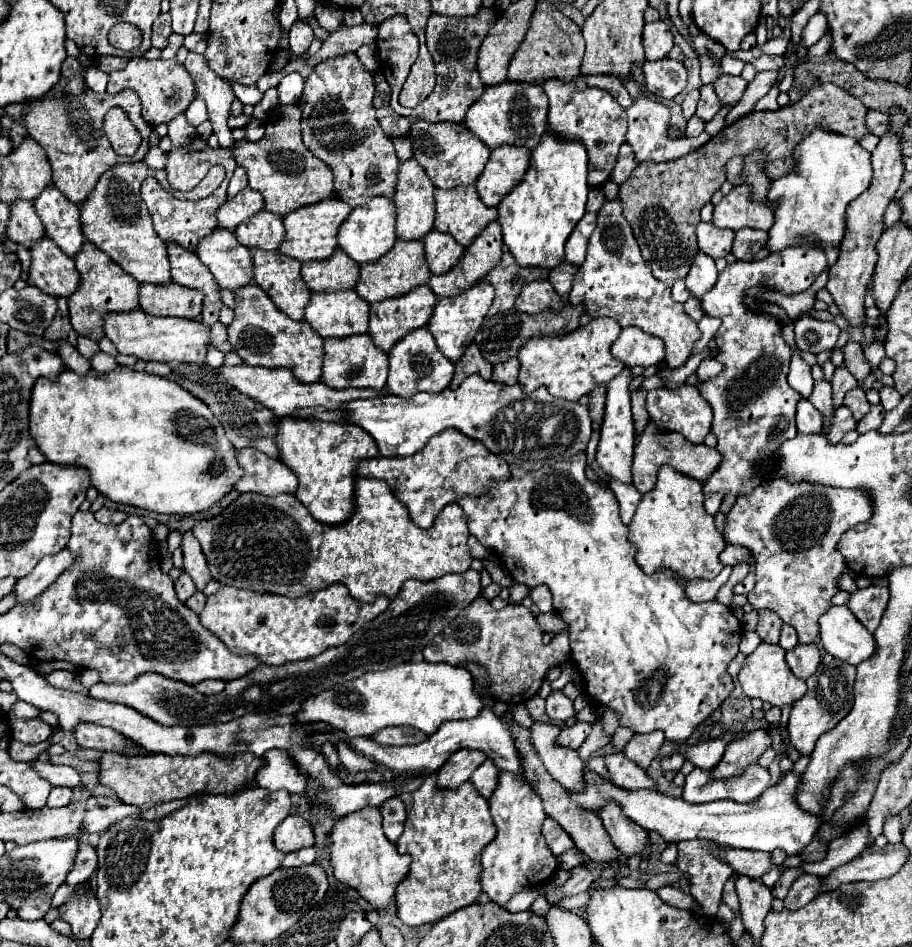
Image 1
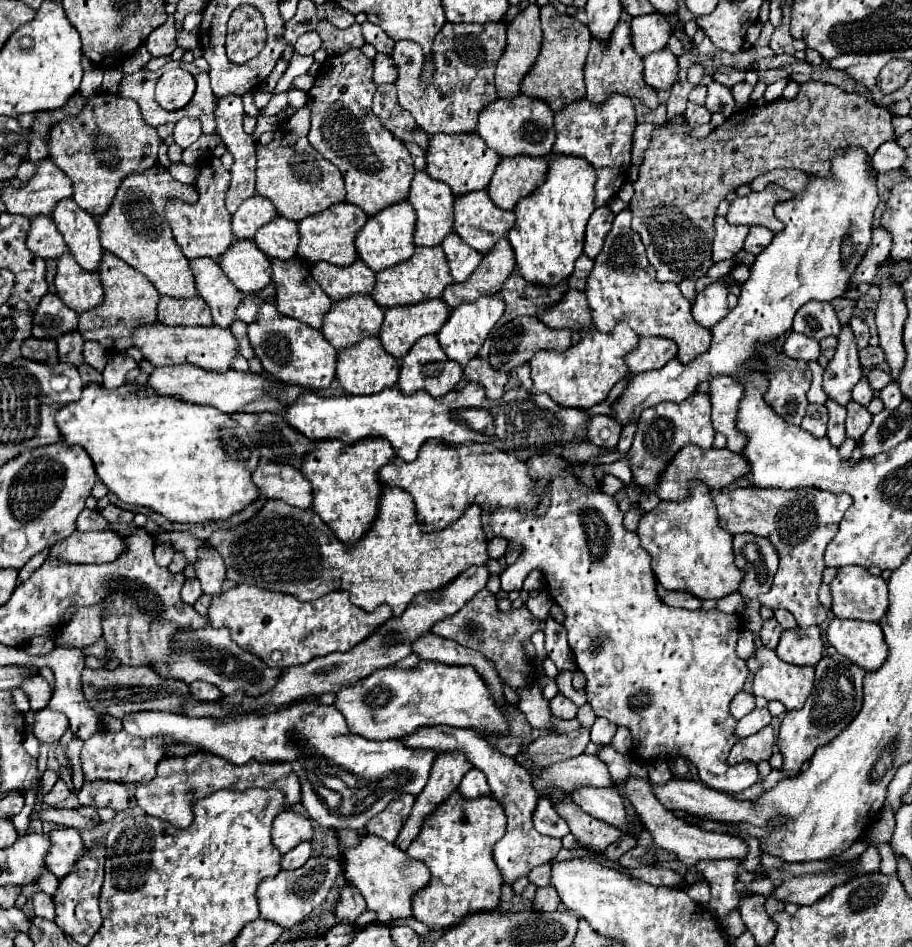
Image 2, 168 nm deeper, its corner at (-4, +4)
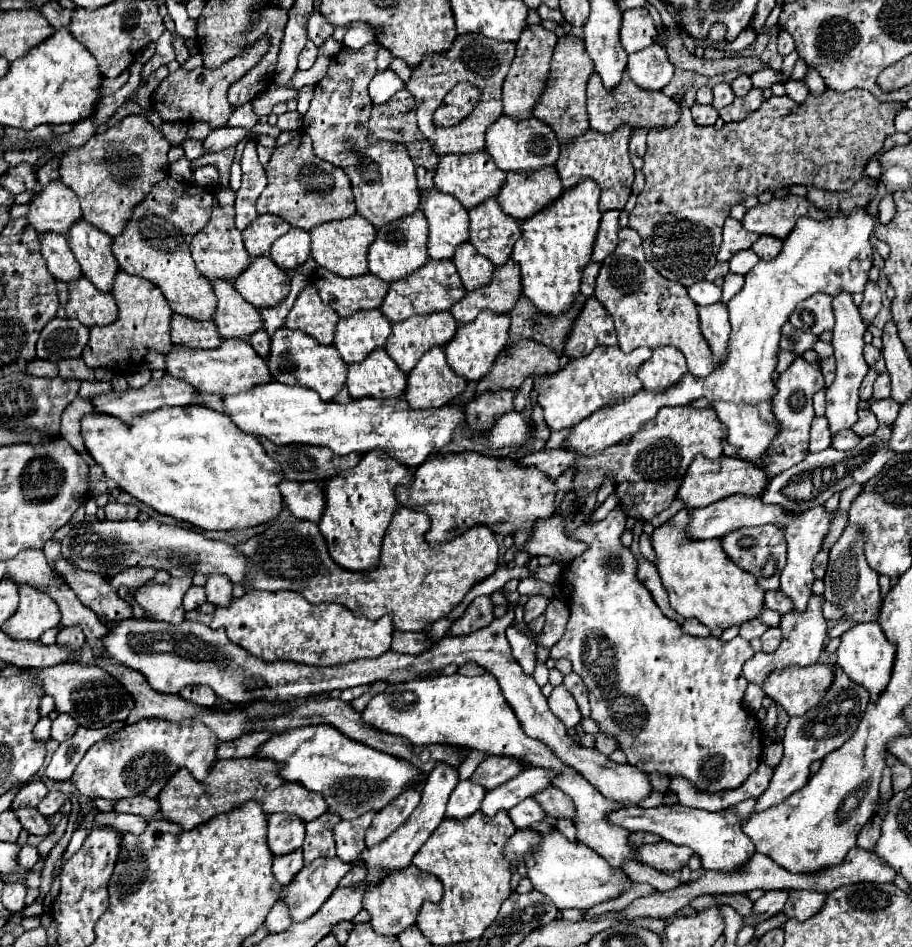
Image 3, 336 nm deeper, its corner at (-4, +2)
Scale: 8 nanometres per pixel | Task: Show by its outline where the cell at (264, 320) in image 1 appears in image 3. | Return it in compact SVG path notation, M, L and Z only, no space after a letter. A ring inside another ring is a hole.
M279 327L271 335L271 351L267 357L271 377L283 385L301 385L319 393L323 401L331 401L345 383L347 363L341 359L333 345L321 345L315 337L301 333L299 329Z

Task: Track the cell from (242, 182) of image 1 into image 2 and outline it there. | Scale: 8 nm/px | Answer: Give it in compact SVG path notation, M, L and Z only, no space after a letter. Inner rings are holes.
M227 95L227 97L221 97L219 99L219 107L215 111L215 119L217 119L217 135L223 139L225 147L229 149L229 153L233 155L235 163L233 163L233 169L231 169L231 187L227 191L227 209L229 213L235 213L237 207L255 195L255 139L251 135L247 135L243 131L243 117L245 117L245 111L243 111L243 101L241 97L237 95Z

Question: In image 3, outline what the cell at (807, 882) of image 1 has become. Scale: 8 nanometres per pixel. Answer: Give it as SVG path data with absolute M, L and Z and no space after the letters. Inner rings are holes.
M789 891L789 901L785 903L785 915L795 917L797 921L805 921L815 915L825 901L827 895L815 891Z

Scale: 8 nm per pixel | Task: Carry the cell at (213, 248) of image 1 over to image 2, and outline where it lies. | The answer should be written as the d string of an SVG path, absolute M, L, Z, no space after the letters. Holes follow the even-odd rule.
M253 241L233 243L225 255L219 257L219 265L229 281L243 293L259 293L271 283L271 259L259 251Z

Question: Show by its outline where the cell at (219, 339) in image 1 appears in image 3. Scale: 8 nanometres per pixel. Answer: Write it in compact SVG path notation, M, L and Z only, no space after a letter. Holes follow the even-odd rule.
M259 329L259 331L251 333L247 341L249 341L249 343L251 343L251 347L257 351L257 355L259 355L259 357L263 357L263 359L265 359L265 357L269 355L269 335L267 335L263 329Z

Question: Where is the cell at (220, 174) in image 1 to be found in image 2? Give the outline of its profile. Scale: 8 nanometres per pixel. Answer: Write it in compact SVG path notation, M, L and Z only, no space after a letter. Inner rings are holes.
M155 165L145 173L123 179L113 205L105 215L101 215L97 223L101 231L101 245L107 253L113 253L133 269L143 273L161 295L191 299L197 297L197 287L189 267L189 259L177 245L169 223L165 223L165 203L173 199L183 203L195 203L199 199L199 193L193 185L187 187L175 181L169 171L165 171L161 165Z

